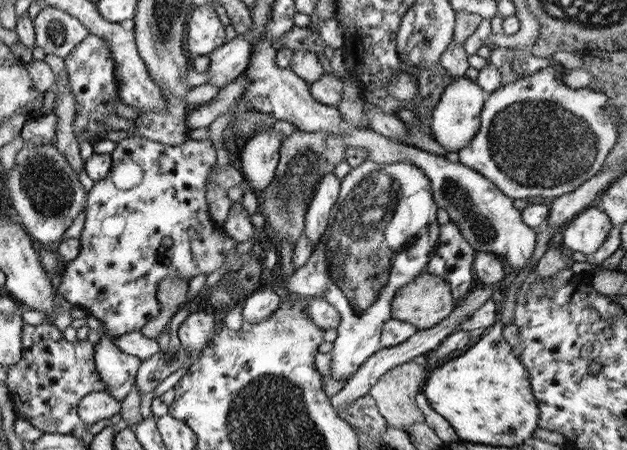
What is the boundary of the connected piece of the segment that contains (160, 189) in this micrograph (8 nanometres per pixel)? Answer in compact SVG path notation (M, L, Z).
M132 135L116 142L116 147L109 155L112 159L110 172L87 192L84 222L78 236L79 253L72 261L65 262L55 292L74 306L82 307L101 323L104 334L94 344L94 366L101 382L107 385L109 394L122 401L133 388L141 360L120 352L110 337L138 332L148 320L158 316L160 304L156 293L166 275L176 273L189 282L197 274L208 274L224 266L226 273L221 280L228 281L230 289L241 296L256 290L264 268L252 251L249 254L237 254L235 248L238 242L227 236L210 219L204 200L204 185L216 160L216 150L210 141L188 138L182 144L168 146Z

